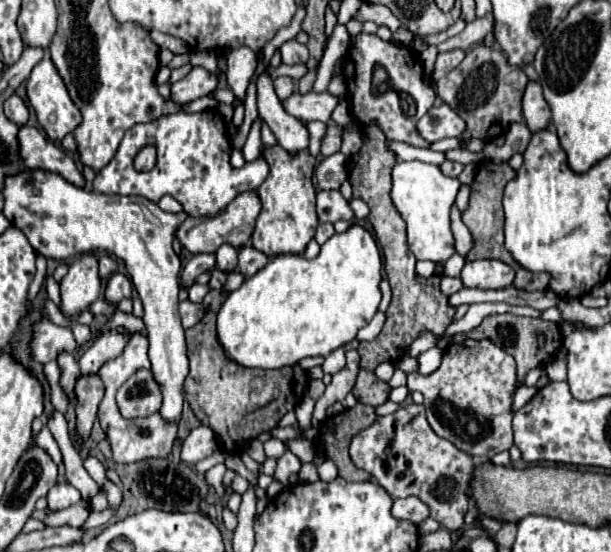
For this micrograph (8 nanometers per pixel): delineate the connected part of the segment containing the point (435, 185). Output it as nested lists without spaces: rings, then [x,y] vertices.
[[[398,160],[392,168],[392,202],[408,226],[408,248],[418,260],[446,262],[454,250],[454,236],[450,230],[450,208],[456,200],[460,182],[448,178],[434,164],[420,160]]]

